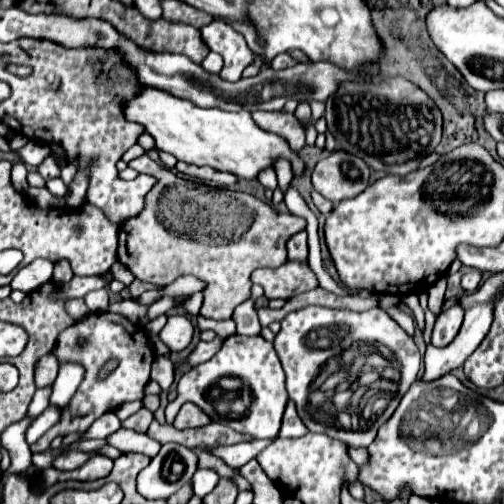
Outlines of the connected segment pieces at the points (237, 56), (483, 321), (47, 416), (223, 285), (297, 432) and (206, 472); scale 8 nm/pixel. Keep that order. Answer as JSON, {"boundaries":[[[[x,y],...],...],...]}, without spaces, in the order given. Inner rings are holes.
{"boundaries":[[[[214,20],[200,32],[210,50],[218,52],[224,58],[220,78],[228,82],[238,82],[242,78],[242,70],[252,62],[252,50],[248,48],[244,36],[222,20]]],[[[480,304],[480,306],[472,306],[470,310],[466,310],[466,316],[464,316],[464,324],[458,332],[458,336],[454,338],[454,342],[450,342],[448,346],[444,348],[434,348],[429,342],[436,321],[435,315],[428,309],[425,312],[426,330],[423,334],[423,339],[426,343],[426,356],[424,356],[424,374],[422,374],[422,382],[432,382],[432,380],[438,380],[446,374],[450,374],[454,368],[462,366],[466,362],[466,358],[478,348],[478,344],[482,342],[482,338],[486,336],[488,328],[490,328],[490,322],[492,322],[492,304]]],[[[50,404],[50,406],[34,420],[34,424],[28,428],[28,432],[26,432],[28,444],[36,444],[36,440],[40,440],[40,438],[60,420],[60,414],[62,414],[62,408]]],[[[140,156],[130,162],[130,168],[138,172],[146,172],[158,178],[158,186],[148,194],[148,206],[138,218],[120,226],[120,242],[118,242],[118,260],[144,282],[152,282],[156,286],[168,286],[176,278],[192,274],[206,282],[202,290],[204,302],[200,314],[212,320],[228,320],[232,310],[250,298],[250,274],[256,268],[278,268],[286,258],[286,242],[296,232],[304,230],[304,218],[294,214],[278,214],[270,204],[258,200],[252,194],[226,190],[226,206],[224,200],[218,198],[220,190],[214,190],[204,184],[196,184],[176,176],[172,170],[154,162],[148,156]],[[166,202],[182,202],[186,206],[186,214],[194,214],[194,218],[206,218],[206,214],[238,214],[238,210],[246,210],[250,214],[250,226],[238,234],[238,238],[230,238],[230,242],[218,242],[218,238],[206,238],[202,234],[202,226],[190,226],[190,230],[174,230],[166,218],[162,218],[162,206]]],[[[288,400],[286,410],[284,410],[284,418],[282,418],[282,428],[280,428],[280,438],[300,438],[302,434],[306,434],[306,426],[302,424],[302,420],[296,414],[296,406],[292,400]]],[[[198,469],[194,474],[194,494],[204,498],[210,490],[214,490],[219,475],[213,469]]]]}

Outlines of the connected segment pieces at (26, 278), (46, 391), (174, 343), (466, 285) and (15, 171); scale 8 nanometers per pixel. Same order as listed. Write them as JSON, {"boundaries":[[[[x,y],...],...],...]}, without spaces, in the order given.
{"boundaries":[[[[34,260],[32,264],[24,266],[22,270],[18,270],[18,274],[14,276],[14,280],[10,282],[10,286],[14,290],[22,290],[26,294],[30,294],[32,290],[38,290],[42,284],[46,284],[52,279],[54,264],[50,260]]],[[[52,386],[38,388],[36,394],[34,394],[34,398],[32,398],[32,404],[30,404],[28,416],[38,416],[38,414],[50,404],[50,394],[52,394]]],[[[172,314],[168,316],[166,326],[160,332],[160,340],[172,350],[184,350],[192,340],[192,322],[184,314]]],[[[478,270],[468,272],[468,274],[462,276],[460,286],[462,286],[466,292],[474,292],[474,290],[480,286],[480,276],[482,276],[482,272],[478,272]]],[[[23,162],[14,163],[11,171],[11,180],[16,190],[26,194],[29,188],[27,169]]]]}

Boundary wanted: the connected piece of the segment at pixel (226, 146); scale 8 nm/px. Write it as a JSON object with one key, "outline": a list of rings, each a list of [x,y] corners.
{"outline":[[[144,86],[140,96],[126,102],[124,114],[132,122],[146,126],[146,132],[154,136],[158,150],[170,152],[178,160],[188,164],[212,166],[216,170],[230,172],[240,180],[256,180],[262,170],[274,166],[276,158],[290,160],[296,178],[300,178],[306,168],[298,152],[294,152],[282,136],[262,130],[248,112],[224,112],[218,108],[200,108],[190,100],[172,96],[166,90]]]}

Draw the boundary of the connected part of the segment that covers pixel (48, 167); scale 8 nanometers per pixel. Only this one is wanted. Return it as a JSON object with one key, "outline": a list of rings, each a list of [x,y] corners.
{"outline":[[[44,158],[44,162],[38,166],[38,174],[40,174],[44,180],[50,180],[50,178],[60,176],[60,168],[58,168],[58,164],[56,164],[52,158]]]}

